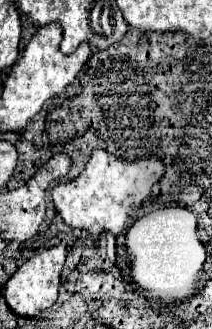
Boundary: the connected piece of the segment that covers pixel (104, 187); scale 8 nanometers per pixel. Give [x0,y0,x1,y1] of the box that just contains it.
[51,149,165,239]

